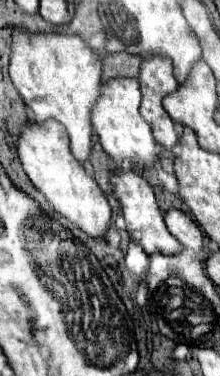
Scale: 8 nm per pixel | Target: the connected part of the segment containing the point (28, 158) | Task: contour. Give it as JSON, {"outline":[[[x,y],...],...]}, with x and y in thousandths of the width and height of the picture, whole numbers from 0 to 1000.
{"outline":[[[223,319],[223,330],[168,330],[168,324],[105,330],[105,346],[86,351],[77,372],[77,404],[105,452],[123,457],[159,500],[205,516],[205,527],[223,532],[223,543],[250,553],[259,569],[314,580],[341,601],[359,601],[423,633],[468,628],[468,617],[505,596],[495,537],[468,521],[441,484],[386,457],[386,447],[323,410],[314,362],[295,340],[259,330],[259,319]]]}

